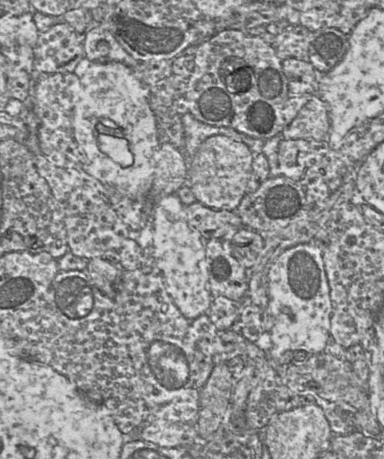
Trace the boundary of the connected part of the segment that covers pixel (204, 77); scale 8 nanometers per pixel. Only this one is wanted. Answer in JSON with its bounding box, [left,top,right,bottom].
[184,29,289,139]

